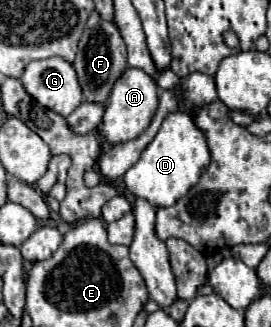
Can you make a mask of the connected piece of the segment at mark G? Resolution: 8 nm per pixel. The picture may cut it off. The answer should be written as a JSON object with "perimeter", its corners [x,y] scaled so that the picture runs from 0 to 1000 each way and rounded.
{"perimeter":[[[218,171],[114,190],[70,245],[107,294],[225,355],[255,355],[306,312],[269,196]]]}

